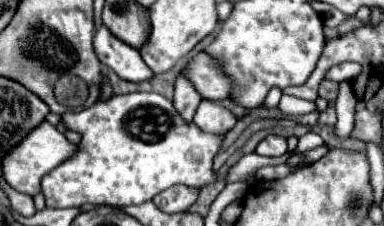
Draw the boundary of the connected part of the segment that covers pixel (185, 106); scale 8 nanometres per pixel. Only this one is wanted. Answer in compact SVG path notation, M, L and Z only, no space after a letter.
M180 74L180 78L176 80L176 90L174 90L174 106L186 122L190 122L194 118L194 112L196 112L200 100L202 100L200 92L196 88L192 88L192 82L188 82L186 74Z

